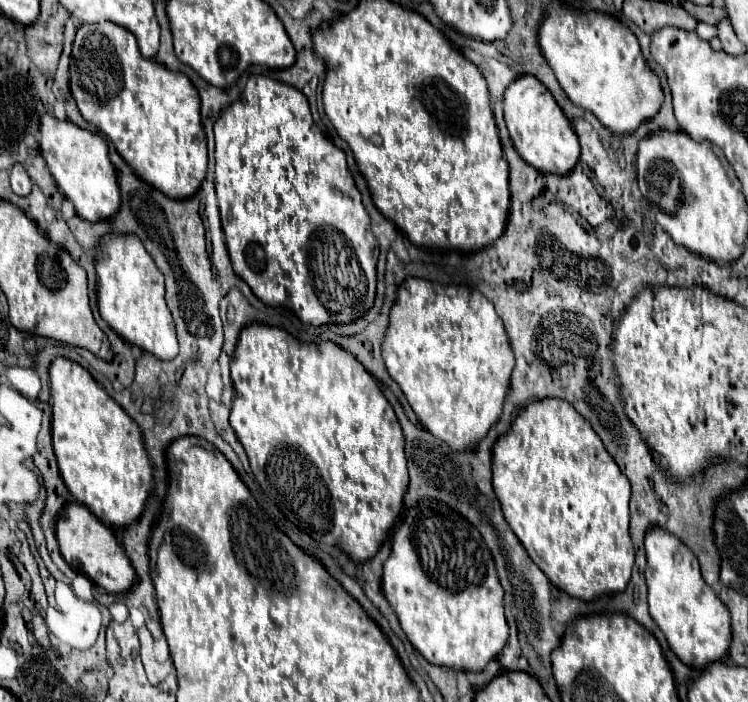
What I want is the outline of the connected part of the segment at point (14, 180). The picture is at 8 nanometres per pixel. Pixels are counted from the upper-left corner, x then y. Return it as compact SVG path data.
M13 164L11 168L11 188L17 196L27 196L31 192L31 178L21 164Z

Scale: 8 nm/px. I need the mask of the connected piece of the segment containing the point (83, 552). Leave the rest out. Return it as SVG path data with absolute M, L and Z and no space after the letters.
M69 502L65 504L65 508L61 508L61 516L57 516L57 542L65 562L75 572L105 588L109 594L121 594L135 584L135 570L129 564L129 558L125 556L115 534L103 522L99 522L85 506Z

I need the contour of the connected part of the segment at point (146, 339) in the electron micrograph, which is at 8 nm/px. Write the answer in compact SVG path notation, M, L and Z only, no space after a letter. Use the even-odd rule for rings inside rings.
M103 236L97 244L97 260L95 260L95 272L97 272L97 304L101 318L129 344L139 346L145 352L151 352L159 360L173 360L179 352L179 342L175 336L175 326L171 312L165 304L165 286L163 286L163 274L155 270L155 264L151 256L147 254L145 246L137 236Z

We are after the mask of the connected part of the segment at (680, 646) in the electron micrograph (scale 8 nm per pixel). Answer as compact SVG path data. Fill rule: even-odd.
M651 528L645 534L649 614L665 634L671 650L693 668L721 660L731 642L731 620L723 602L703 582L695 554L671 532Z

